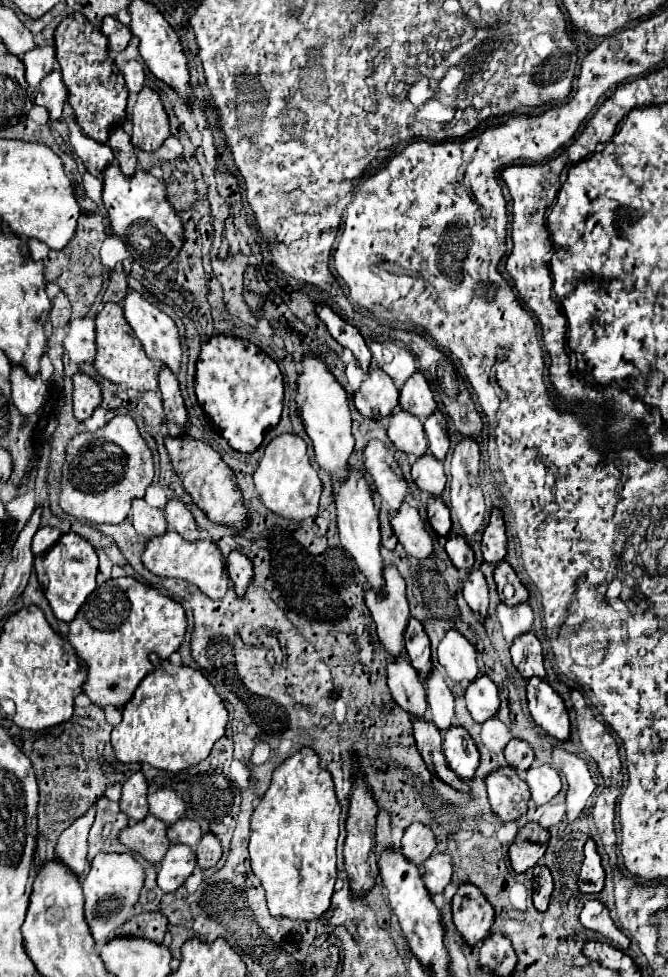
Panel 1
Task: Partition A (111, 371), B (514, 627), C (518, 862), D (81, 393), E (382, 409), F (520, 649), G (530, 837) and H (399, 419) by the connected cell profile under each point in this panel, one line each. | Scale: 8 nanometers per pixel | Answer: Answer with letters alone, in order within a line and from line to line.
A
B
C G
D
E
F
H

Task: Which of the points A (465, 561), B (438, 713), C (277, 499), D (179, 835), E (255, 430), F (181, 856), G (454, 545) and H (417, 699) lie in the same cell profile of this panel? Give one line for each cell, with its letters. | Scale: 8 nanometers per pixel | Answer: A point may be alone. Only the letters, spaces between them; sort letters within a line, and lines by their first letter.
A G
B
C
D
E
F
H

